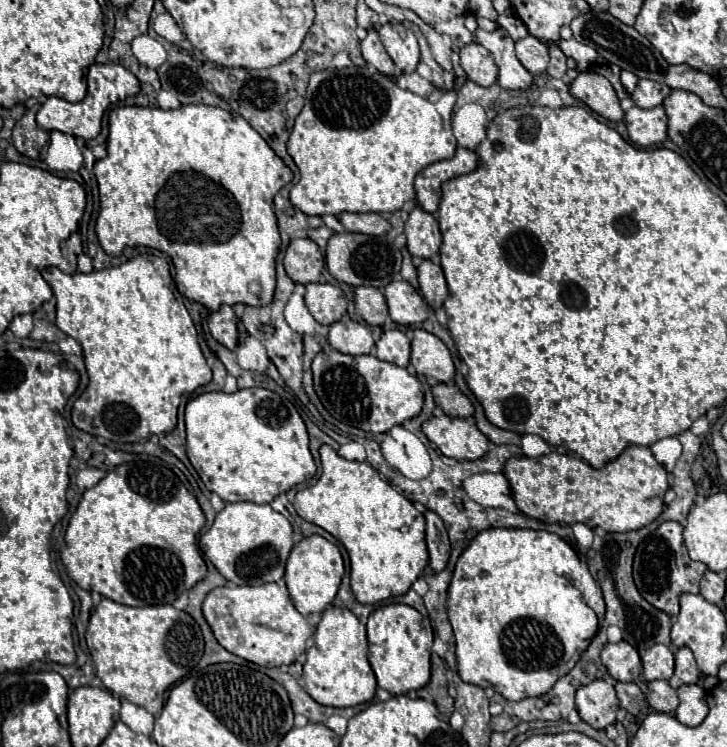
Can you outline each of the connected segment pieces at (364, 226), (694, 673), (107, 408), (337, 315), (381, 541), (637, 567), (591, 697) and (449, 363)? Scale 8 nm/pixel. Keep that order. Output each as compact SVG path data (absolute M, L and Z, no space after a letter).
M341 213L339 221L349 233L365 233L381 237L391 229L389 221L379 213Z
M679 647L675 653L675 673L669 679L669 685L673 689L679 689L679 685L699 683L699 679L701 679L701 671L695 663L693 651L689 647Z
M138 255L119 267L93 273L61 273L57 267L41 271L57 299L57 327L83 347L89 385L73 403L73 425L89 435L109 441L135 443L149 435L169 433L177 425L181 397L211 381L211 369L197 343L195 325L181 301L173 295L173 279L165 257Z
M309 283L305 289L305 305L317 323L331 325L347 313L347 299L339 287L331 283Z
M321 445L323 473L313 487L297 491L293 507L301 519L329 531L349 553L351 589L359 603L379 603L403 595L429 561L425 545L425 517L395 491L369 463L347 461L329 445Z
M677 521L661 523L655 533L641 541L633 561L633 579L641 597L671 617L679 615L679 597L683 593L699 593L699 583L707 569L687 555L681 533L683 527Z
M603 679L581 687L575 695L575 703L581 719L595 729L605 729L617 719L619 699L613 685L605 683Z
M417 329L413 335L411 365L419 375L433 377L439 383L449 383L455 377L455 367L449 349L439 337L423 329Z

